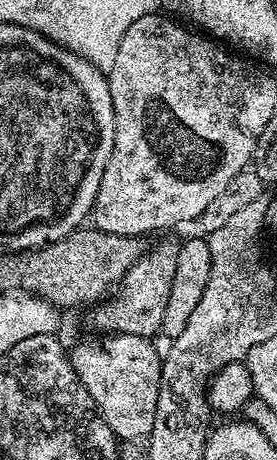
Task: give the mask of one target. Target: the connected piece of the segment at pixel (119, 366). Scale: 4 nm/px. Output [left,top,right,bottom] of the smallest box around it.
[71,334,162,439]

